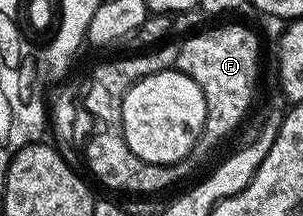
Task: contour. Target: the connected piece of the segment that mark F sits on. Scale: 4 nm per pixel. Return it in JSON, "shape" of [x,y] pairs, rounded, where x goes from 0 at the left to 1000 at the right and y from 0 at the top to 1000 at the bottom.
{"shape":[[[739,106],[729,125],[660,144],[650,162],[627,167],[620,185],[604,185],[578,306],[601,343],[647,380],[653,412],[667,412],[680,468],[680,560],[647,685],[617,736],[597,736],[591,755],[485,755],[439,708],[429,671],[416,671],[393,602],[343,597],[333,625],[307,620],[271,685],[274,750],[281,759],[290,750],[307,819],[337,861],[360,866],[370,884],[439,884],[449,903],[502,903],[512,884],[541,884],[551,866],[574,861],[591,829],[614,824],[683,727],[686,699],[706,694],[802,560],[805,528],[828,505],[832,435],[845,421],[845,343],[858,329],[858,181],[825,130],[802,125],[792,106]]]}

